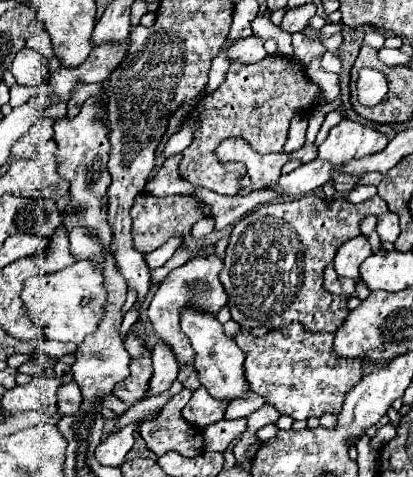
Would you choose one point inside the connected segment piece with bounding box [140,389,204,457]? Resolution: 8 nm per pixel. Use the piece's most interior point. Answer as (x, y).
(168, 432)

